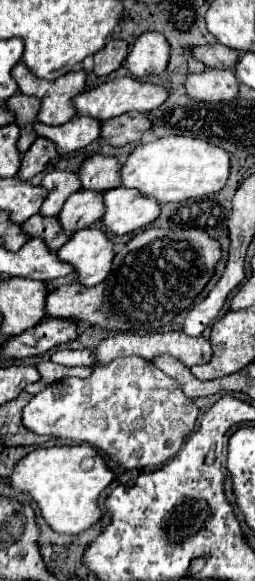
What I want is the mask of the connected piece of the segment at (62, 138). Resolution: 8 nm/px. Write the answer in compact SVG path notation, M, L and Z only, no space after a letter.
M74 115L68 123L58 127L48 127L44 123L34 123L34 131L38 137L46 137L54 141L58 151L78 151L88 143L96 141L100 135L100 121L84 115Z

